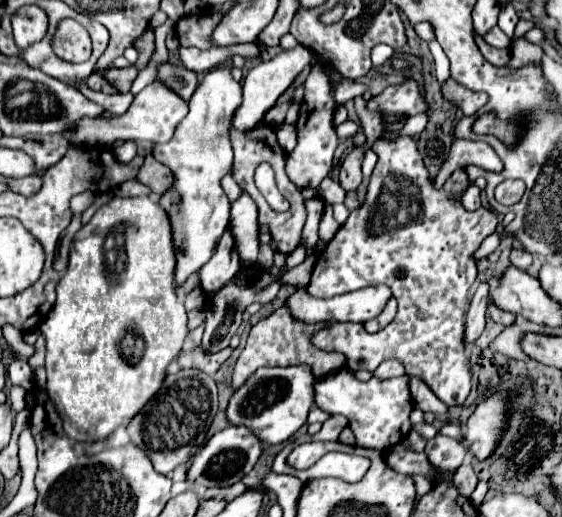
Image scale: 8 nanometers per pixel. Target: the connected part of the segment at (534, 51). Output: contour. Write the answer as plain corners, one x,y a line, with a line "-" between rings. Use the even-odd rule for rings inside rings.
518,38
512,44
512,56
510,56
510,62
506,66
516,70
516,68
526,66
526,64
540,64
542,56
544,56
542,46
536,46
536,44
526,42
524,38

